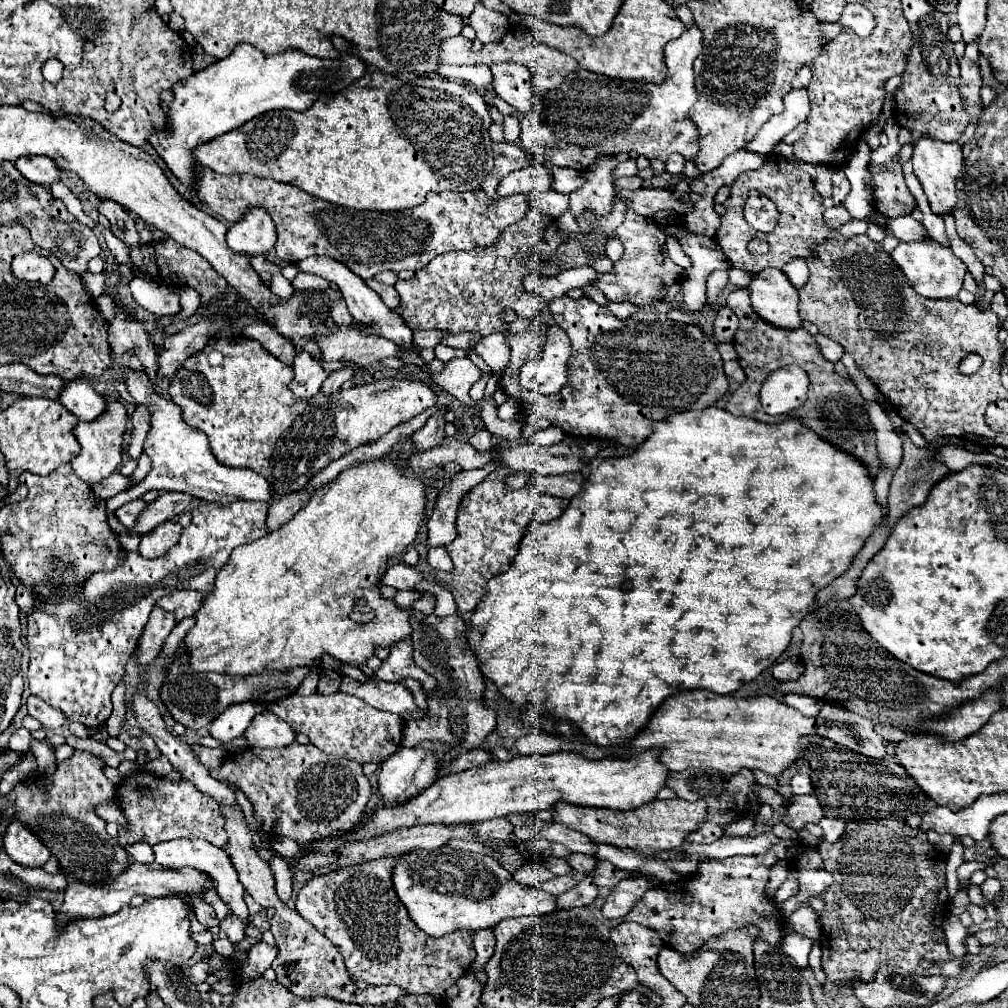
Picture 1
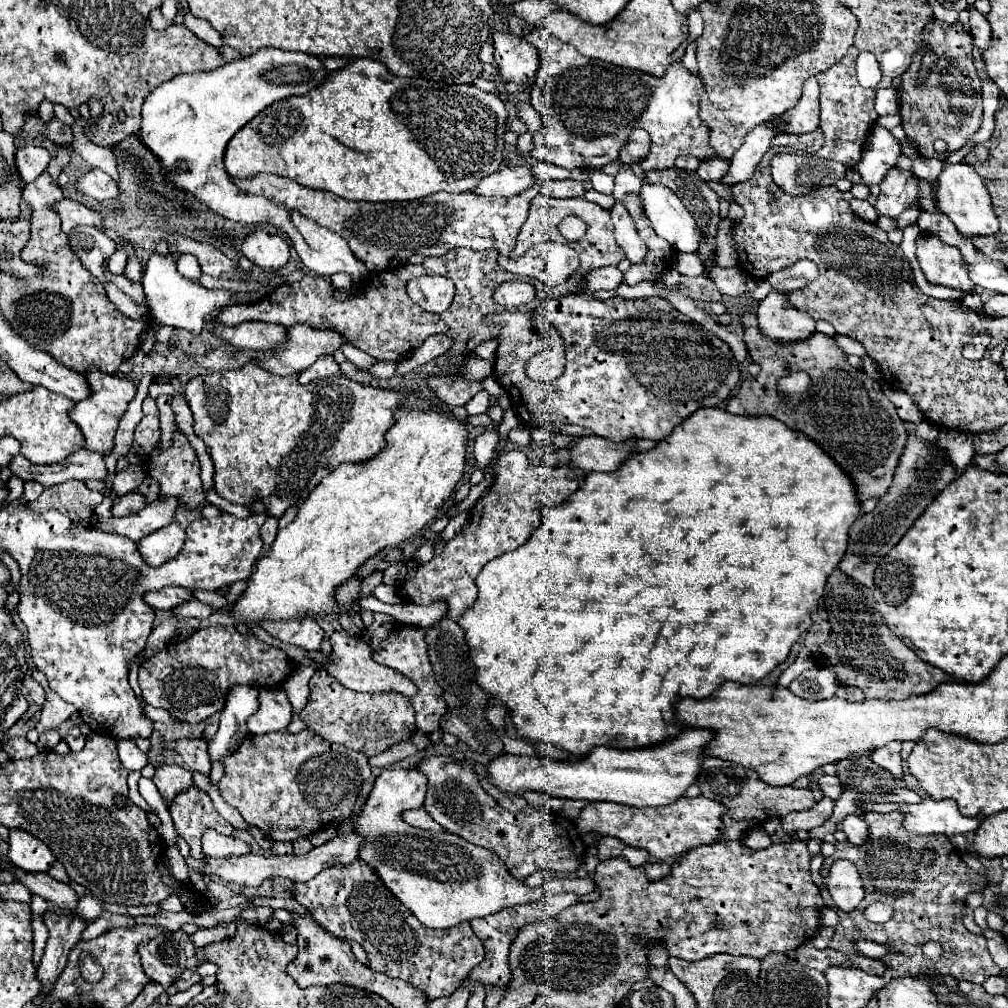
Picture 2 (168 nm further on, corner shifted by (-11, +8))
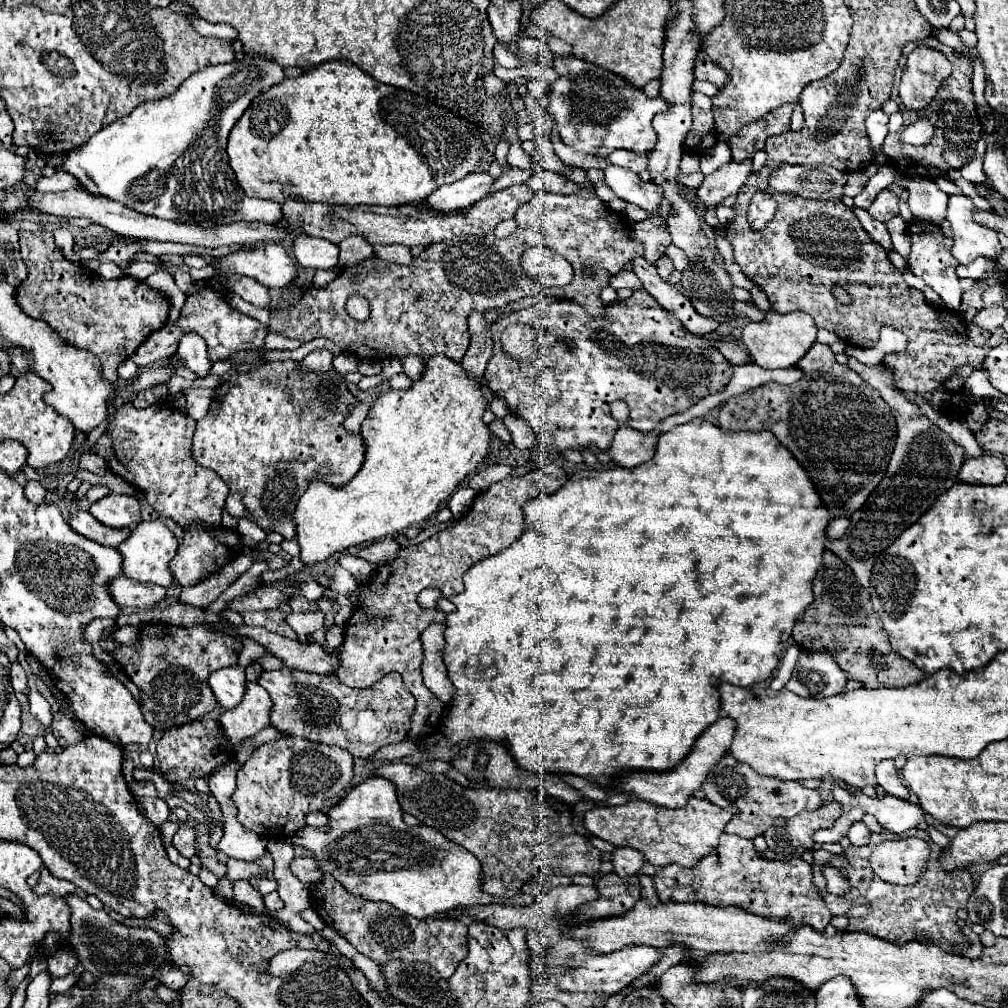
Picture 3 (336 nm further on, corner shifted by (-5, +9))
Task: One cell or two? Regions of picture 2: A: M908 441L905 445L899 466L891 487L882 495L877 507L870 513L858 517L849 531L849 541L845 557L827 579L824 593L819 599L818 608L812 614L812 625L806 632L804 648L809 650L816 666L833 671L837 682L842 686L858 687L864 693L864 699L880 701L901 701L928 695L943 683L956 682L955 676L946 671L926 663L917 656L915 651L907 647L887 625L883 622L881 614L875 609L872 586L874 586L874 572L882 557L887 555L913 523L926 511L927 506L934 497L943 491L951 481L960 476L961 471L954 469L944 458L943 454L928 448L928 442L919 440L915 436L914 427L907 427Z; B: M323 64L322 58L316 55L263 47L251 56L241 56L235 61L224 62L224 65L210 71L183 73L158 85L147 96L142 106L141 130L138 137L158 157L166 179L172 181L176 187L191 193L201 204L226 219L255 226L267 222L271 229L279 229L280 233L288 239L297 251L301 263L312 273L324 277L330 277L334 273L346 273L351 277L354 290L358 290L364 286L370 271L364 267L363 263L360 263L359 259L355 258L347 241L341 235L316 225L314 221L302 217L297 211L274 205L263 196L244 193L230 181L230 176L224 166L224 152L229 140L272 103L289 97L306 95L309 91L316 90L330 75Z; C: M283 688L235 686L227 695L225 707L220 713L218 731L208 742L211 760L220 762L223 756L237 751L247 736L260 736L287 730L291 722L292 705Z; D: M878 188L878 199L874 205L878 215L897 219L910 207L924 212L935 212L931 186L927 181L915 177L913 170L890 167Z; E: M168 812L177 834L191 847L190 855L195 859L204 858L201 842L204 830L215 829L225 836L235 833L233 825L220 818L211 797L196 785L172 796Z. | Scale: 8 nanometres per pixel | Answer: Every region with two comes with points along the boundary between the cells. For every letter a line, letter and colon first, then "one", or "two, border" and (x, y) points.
A: two, border (837, 568), (854, 578), (871, 588)
B: one
C: two, border (259, 688), (257, 696), (258, 708), (246, 720), (246, 726), (250, 735)
D: two, border (920, 180), (918, 182), (918, 196), (922, 210)
E: one

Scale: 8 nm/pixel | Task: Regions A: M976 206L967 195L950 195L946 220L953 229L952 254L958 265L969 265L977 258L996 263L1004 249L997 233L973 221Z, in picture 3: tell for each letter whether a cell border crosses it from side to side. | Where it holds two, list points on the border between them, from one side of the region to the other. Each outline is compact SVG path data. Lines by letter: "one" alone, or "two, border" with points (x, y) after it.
A: one

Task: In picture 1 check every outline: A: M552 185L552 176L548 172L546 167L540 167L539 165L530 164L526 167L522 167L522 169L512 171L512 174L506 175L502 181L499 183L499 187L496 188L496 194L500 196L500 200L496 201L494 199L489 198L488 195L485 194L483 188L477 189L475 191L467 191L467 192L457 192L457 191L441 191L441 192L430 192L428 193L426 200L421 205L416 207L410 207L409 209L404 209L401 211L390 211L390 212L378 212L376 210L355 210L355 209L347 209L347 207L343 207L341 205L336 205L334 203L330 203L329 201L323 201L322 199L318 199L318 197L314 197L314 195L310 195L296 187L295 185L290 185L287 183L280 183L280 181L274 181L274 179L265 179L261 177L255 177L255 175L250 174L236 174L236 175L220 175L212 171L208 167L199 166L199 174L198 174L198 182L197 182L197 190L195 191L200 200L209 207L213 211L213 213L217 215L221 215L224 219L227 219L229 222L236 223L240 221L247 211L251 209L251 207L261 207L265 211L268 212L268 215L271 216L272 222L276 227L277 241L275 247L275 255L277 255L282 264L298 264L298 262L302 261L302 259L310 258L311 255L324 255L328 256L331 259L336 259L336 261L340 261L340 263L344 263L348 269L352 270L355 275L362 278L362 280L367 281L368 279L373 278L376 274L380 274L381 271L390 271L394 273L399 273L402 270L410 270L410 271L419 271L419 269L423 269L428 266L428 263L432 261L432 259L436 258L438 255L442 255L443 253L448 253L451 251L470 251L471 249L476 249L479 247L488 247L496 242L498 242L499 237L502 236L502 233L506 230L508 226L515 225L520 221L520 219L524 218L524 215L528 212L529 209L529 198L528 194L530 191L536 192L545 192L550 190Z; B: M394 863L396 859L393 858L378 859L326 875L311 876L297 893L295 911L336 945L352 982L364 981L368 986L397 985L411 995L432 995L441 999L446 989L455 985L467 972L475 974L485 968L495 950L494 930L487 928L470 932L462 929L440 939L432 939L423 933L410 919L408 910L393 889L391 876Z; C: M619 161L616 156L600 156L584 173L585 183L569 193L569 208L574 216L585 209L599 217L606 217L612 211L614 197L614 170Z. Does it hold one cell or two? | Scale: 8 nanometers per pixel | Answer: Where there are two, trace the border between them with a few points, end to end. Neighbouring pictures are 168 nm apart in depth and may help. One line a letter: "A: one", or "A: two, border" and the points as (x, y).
A: two, border (527, 196), (522, 193), (516, 193), (500, 198)
B: two, border (472, 932), (472, 948), (476, 953), (472, 958), (470, 970)
C: one

